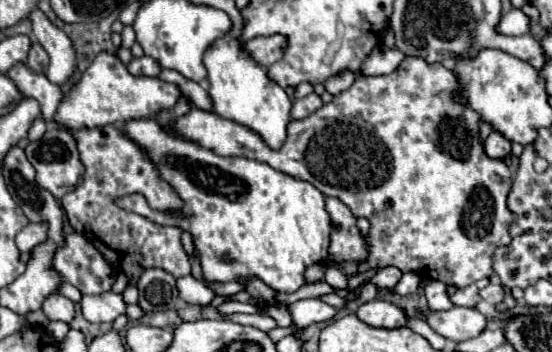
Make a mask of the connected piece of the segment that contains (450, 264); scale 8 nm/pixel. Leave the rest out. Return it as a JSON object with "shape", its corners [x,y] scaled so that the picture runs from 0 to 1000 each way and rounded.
{"shape":[[[736,159],[710,210],[652,216],[630,256],[605,273],[598,295],[587,295],[551,341],[529,341],[522,352],[522,392],[500,432],[446,358],[351,301],[333,330],[312,341],[308,381],[355,403],[395,443],[446,443],[478,460],[529,506],[562,517],[587,557],[620,568],[645,619],[667,619],[670,659],[663,688],[670,727],[649,750],[652,773],[670,756],[717,756],[728,773],[754,773],[812,813],[844,818],[891,778],[895,710],[924,688],[920,642],[931,608],[917,585],[917,557],[928,528],[928,500],[909,455],[880,443],[866,398],[866,324],[848,301],[826,295],[819,284],[822,256],[826,216],[819,199]]]}

